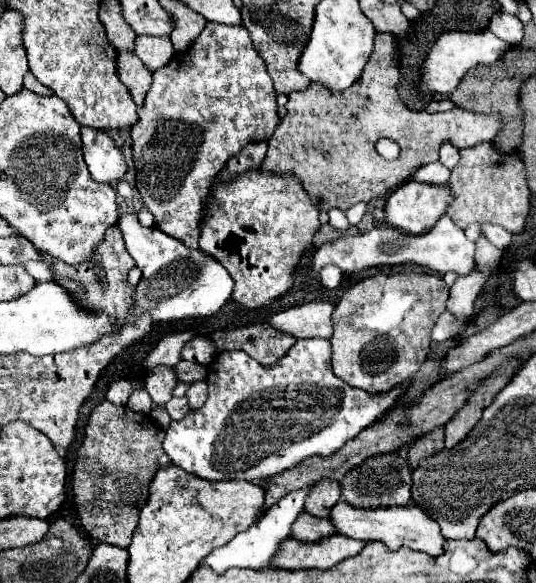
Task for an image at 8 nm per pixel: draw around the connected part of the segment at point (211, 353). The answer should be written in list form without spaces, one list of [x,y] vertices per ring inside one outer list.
[[[194,336],[190,342],[186,342],[186,346],[182,348],[180,356],[184,360],[208,366],[218,356],[218,348],[214,346],[214,342],[210,342],[210,338],[206,338],[206,336]]]

